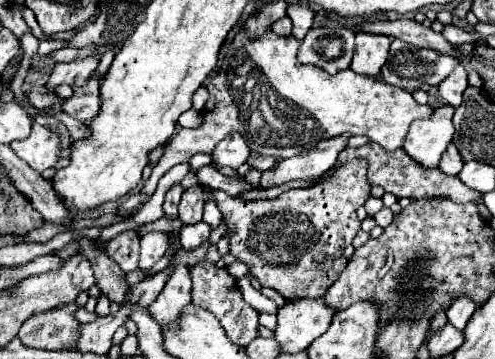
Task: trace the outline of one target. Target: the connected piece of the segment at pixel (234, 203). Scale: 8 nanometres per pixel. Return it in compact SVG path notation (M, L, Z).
M353 159L335 169L331 177L309 187L309 189L291 189L281 193L275 199L241 199L231 197L223 191L213 191L213 199L219 211L225 217L229 237L229 253L249 265L249 273L261 283L261 287L271 287L281 293L287 301L303 299L303 297L321 297L325 291L339 279L347 261L341 255L343 247L351 245L357 231L361 229L361 221L357 217L357 207L361 207L371 197L371 185L367 183L367 161Z

